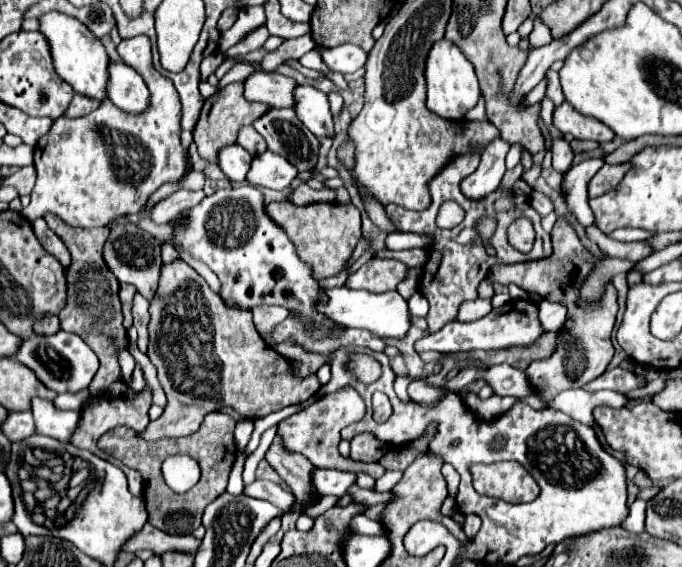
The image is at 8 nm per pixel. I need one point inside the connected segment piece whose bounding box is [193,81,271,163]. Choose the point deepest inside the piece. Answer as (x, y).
(224, 113)

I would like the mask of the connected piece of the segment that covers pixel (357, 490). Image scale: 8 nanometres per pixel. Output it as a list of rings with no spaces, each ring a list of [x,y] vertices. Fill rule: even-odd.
[[[351,487],[349,491],[353,495],[353,501],[359,501],[359,503],[367,503],[367,505],[377,505],[377,503],[391,503],[395,499],[395,495],[391,491],[387,493],[377,493],[377,491],[371,491],[371,489],[361,489],[361,487]]]

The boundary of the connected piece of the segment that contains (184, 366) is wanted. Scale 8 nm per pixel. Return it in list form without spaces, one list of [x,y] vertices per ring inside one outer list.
[[[175,259],[175,263],[161,269],[159,291],[155,295],[155,303],[151,303],[149,307],[149,313],[151,339],[147,355],[159,371],[159,381],[167,395],[167,407],[157,421],[149,423],[147,431],[139,433],[143,439],[155,441],[161,437],[187,437],[199,431],[205,415],[213,409],[219,409],[219,405],[233,407],[239,415],[245,415],[247,419],[259,419],[287,405],[307,401],[321,387],[317,375],[295,375],[295,365],[263,343],[251,321],[251,311],[225,307],[219,295],[207,285],[207,281],[181,259]]]

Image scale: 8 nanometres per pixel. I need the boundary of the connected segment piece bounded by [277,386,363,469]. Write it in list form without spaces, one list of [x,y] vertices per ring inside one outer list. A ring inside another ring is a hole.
[[[347,386],[335,393],[326,394],[307,409],[301,409],[291,417],[283,419],[277,425],[277,435],[283,439],[283,447],[287,451],[305,455],[319,469],[349,469],[349,463],[353,461],[343,459],[337,449],[341,441],[341,429],[347,427],[349,423],[359,421],[361,417],[363,417],[363,399],[353,387]]]

